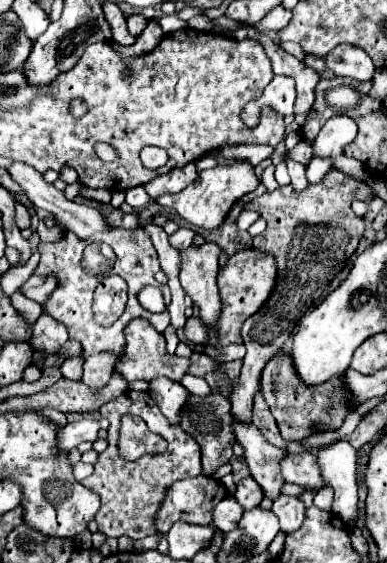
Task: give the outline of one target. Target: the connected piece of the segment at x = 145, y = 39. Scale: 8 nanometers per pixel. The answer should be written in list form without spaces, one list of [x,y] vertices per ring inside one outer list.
[[[149,21],[149,25],[145,27],[145,31],[137,37],[137,43],[135,43],[135,45],[123,47],[123,45],[111,41],[111,47],[113,47],[117,53],[121,53],[121,55],[141,55],[141,53],[147,53],[149,49],[153,49],[161,39],[163,39],[161,27],[159,27],[155,21]]]

